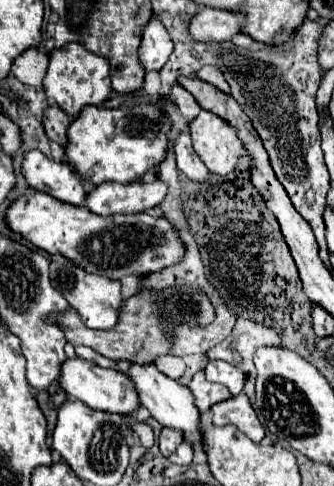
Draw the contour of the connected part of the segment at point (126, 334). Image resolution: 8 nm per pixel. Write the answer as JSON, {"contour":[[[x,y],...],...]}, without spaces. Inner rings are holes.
{"contour":[[[141,291],[133,297],[129,297],[127,301],[123,301],[117,327],[107,329],[107,331],[95,331],[95,329],[85,327],[85,323],[81,323],[79,315],[73,309],[57,313],[57,315],[49,315],[45,321],[59,325],[65,331],[65,337],[73,347],[87,345],[87,347],[95,349],[97,353],[101,353],[103,357],[109,357],[115,361],[125,359],[129,363],[141,363],[143,365],[143,363],[151,363],[155,357],[165,355],[171,349],[171,343],[159,325],[159,315],[151,307],[151,299],[153,299],[151,291]]]}

